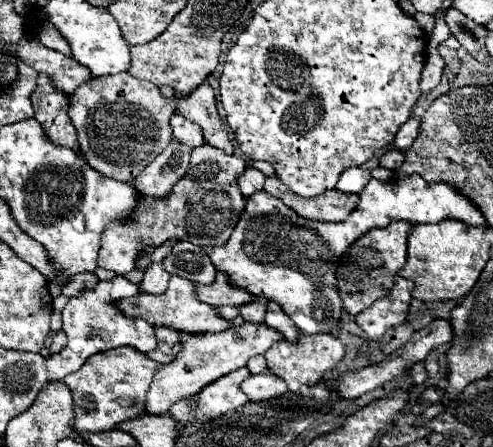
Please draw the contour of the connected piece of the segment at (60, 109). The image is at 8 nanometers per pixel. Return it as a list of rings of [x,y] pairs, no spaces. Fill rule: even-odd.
[[[38,74],[38,86],[32,94],[32,106],[36,110],[36,120],[46,128],[48,138],[54,144],[78,150],[76,130],[68,118],[68,96],[54,90],[54,82],[48,76]]]

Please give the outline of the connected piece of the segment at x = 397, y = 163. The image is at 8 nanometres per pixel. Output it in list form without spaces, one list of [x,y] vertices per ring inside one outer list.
[[[388,150],[382,158],[380,158],[380,166],[382,168],[390,168],[390,170],[396,170],[396,168],[400,168],[402,166],[402,162],[404,162],[404,152],[402,150]]]

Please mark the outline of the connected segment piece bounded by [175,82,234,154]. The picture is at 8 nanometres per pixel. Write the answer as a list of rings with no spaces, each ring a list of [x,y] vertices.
[[[208,82],[200,84],[190,95],[181,99],[175,112],[202,126],[206,144],[226,154],[234,154],[234,144],[226,132],[226,126],[222,124],[220,127],[222,120],[218,114],[217,100]]]

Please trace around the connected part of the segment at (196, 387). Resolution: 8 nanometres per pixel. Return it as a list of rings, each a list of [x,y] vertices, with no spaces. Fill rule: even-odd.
[[[242,324],[242,326],[232,326],[220,334],[188,334],[184,336],[182,350],[180,354],[162,366],[150,384],[150,390],[146,394],[146,412],[148,414],[168,414],[172,404],[176,404],[182,398],[198,394],[206,384],[218,380],[224,374],[230,374],[242,366],[246,366],[248,358],[256,354],[264,354],[274,342],[282,340],[284,336],[266,326],[266,324]]]

